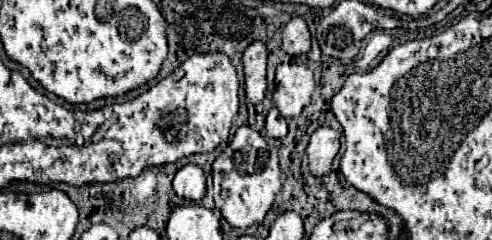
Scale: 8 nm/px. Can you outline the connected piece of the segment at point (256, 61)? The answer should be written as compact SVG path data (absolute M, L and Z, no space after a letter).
M252 43L244 51L244 73L246 73L246 99L250 103L260 103L266 93L266 57L268 51L264 43Z

